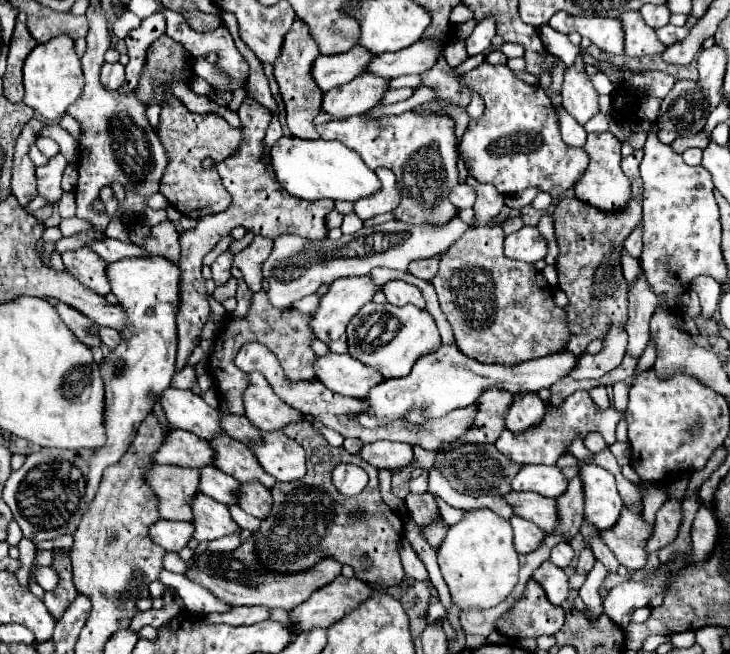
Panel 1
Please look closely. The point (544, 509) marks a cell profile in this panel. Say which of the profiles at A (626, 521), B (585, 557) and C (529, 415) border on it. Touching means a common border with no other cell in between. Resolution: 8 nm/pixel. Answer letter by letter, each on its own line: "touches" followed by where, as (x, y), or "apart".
A: apart
B: apart
C: apart

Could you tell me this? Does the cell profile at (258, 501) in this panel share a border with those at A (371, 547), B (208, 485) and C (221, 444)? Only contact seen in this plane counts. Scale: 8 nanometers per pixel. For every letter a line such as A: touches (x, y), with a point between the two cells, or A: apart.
A: touches (272, 506)
B: touches (239, 494)
C: touches (258, 484)

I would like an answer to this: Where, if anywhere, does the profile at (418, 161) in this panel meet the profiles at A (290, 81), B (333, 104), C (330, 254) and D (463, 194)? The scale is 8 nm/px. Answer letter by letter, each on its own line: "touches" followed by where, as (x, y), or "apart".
A: touches (317, 132)
B: touches (349, 116)
C: touches (424, 222)
D: touches (449, 199)

